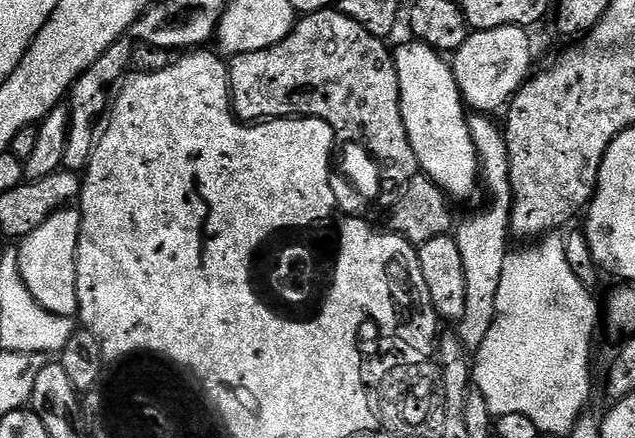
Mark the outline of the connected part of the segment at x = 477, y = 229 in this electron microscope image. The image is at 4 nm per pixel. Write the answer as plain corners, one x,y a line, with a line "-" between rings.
473,112
468,115
469,131
477,149
479,163
479,182
489,193
489,203
478,214
470,216
466,222
458,221
455,237
459,244
459,253
463,255
463,273
467,275
467,309
459,324
459,333
465,349
476,352
491,329
491,320
495,320
495,295
499,293
499,279
503,277
503,260
511,249
511,231
509,217
513,211
513,189
511,188
511,160
507,156
505,131
492,122
485,112

